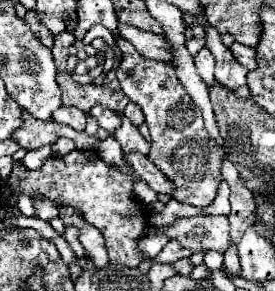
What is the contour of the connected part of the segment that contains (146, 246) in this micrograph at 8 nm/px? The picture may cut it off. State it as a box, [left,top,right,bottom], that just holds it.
[138,230,168,258]

